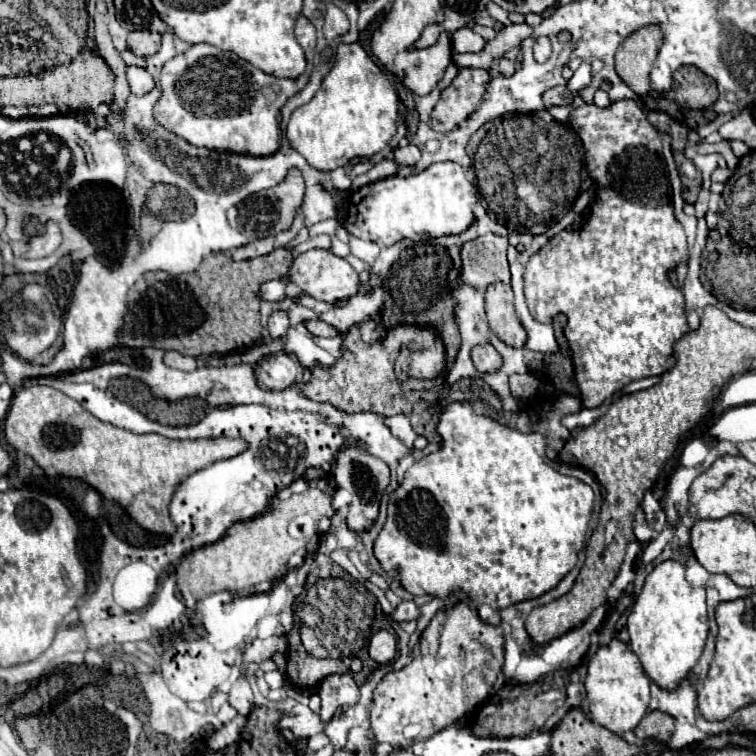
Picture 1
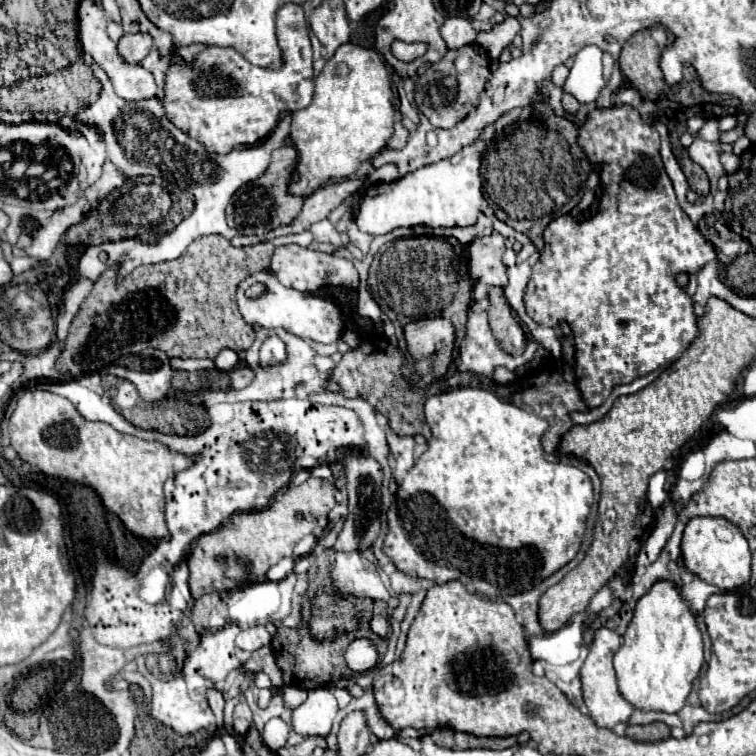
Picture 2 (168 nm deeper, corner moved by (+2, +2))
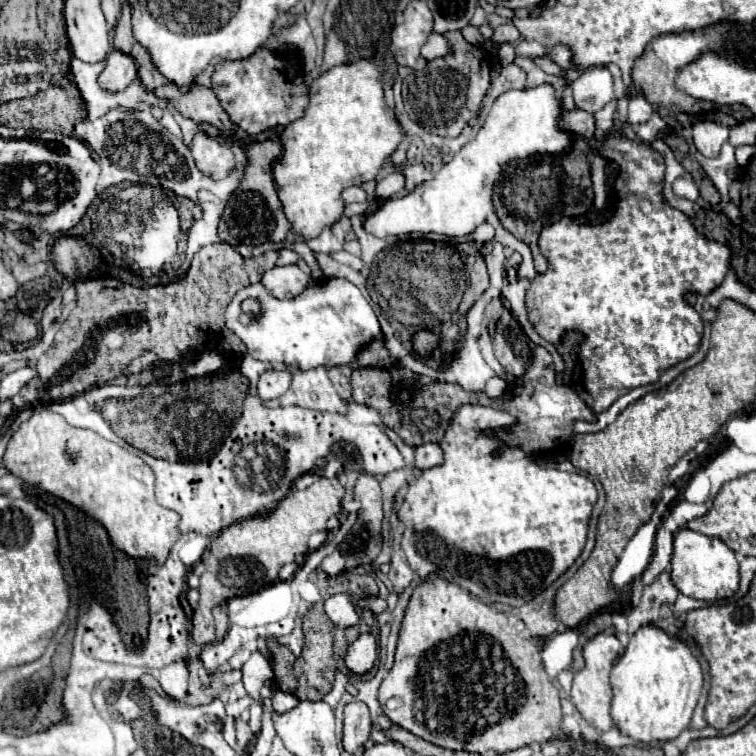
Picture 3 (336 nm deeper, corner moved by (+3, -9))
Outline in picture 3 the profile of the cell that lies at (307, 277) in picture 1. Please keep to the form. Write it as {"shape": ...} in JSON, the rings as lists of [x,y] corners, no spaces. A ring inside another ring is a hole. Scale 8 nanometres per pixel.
{"shape":[[[296,264],[276,266],[262,276],[262,286],[278,300],[288,300],[298,296],[308,286],[308,274],[304,274]]]}

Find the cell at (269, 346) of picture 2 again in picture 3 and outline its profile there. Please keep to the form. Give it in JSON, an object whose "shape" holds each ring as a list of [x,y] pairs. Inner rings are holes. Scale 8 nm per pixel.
{"shape":[[[270,370],[266,374],[262,374],[260,382],[258,382],[258,396],[262,400],[274,400],[278,396],[282,396],[288,386],[290,386],[290,372],[276,372]]]}

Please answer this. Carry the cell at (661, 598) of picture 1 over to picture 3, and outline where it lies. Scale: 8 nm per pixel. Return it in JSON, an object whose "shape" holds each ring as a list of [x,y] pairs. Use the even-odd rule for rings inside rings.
{"shape":[[[644,626],[640,628],[628,642],[626,652],[622,658],[612,668],[612,688],[614,688],[614,698],[612,698],[612,720],[620,734],[630,736],[638,742],[644,744],[656,744],[656,742],[666,742],[678,738],[682,730],[688,728],[692,712],[698,704],[700,692],[702,692],[704,676],[700,662],[692,654],[692,650],[682,644],[680,640],[668,636],[664,630],[656,626]]]}

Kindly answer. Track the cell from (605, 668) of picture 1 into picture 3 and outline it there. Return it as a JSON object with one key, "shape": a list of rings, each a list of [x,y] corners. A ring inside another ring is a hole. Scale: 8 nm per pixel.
{"shape":[[[604,630],[600,634],[596,634],[594,638],[590,638],[584,648],[584,668],[580,672],[576,672],[574,682],[572,682],[572,702],[578,708],[578,712],[598,730],[608,730],[614,728],[612,716],[610,716],[610,702],[612,702],[612,686],[610,686],[610,670],[614,666],[614,660],[618,656],[624,654],[624,646],[620,644],[620,640],[614,636],[612,630]]]}

